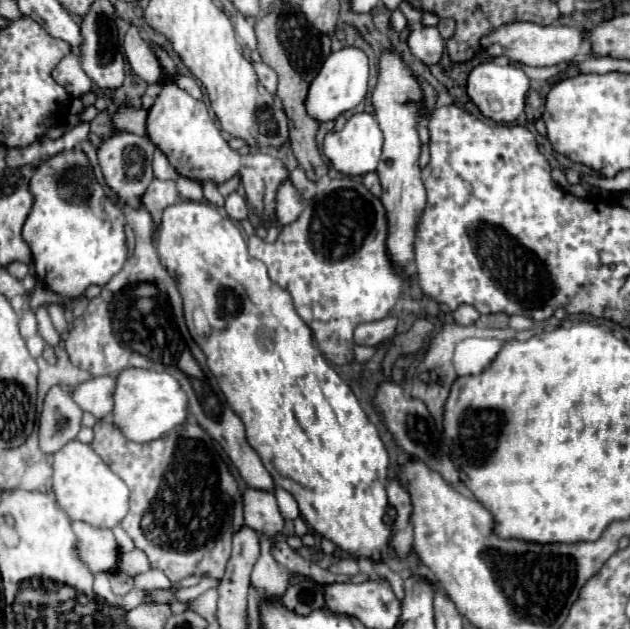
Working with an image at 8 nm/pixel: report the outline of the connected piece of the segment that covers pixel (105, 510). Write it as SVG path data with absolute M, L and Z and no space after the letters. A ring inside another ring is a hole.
M71 441L53 455L53 493L59 507L73 521L85 521L93 527L115 527L129 511L129 489L117 473L95 453L89 443Z

